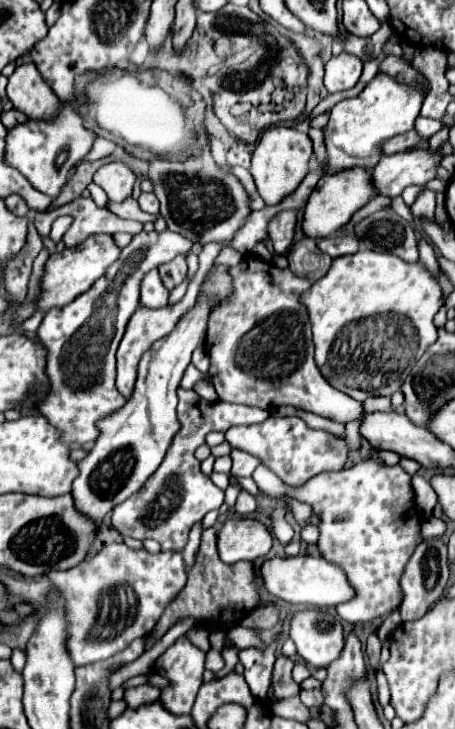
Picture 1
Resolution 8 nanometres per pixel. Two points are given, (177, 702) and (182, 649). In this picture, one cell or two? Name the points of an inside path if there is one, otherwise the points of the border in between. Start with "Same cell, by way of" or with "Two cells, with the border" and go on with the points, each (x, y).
Same cell, by way of (179, 664)

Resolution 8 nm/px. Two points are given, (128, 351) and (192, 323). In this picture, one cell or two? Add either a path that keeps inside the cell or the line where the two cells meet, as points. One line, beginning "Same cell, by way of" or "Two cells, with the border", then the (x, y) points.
Two cells, with the border (127, 400), (130, 400), (131, 394), (134, 394), (139, 362), (142, 360), (143, 354), (158, 339), (162, 339), (162, 337), (170, 334), (199, 300)

